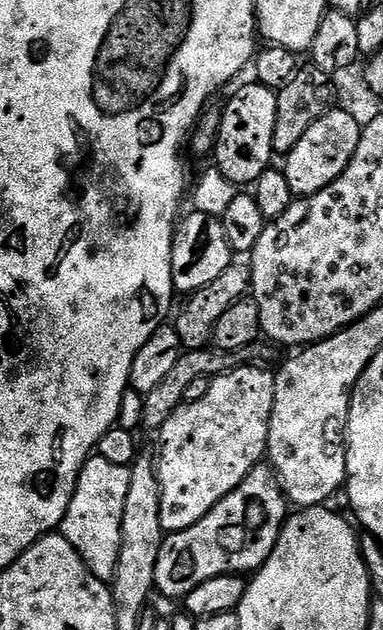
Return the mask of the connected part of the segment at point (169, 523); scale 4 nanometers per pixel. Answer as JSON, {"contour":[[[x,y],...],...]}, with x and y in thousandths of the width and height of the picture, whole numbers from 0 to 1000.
{"contour":[[[655,578],[627,581],[616,587],[606,587],[593,594],[572,594],[556,598],[543,608],[543,621],[538,629],[527,629],[527,635],[507,635],[504,638],[480,638],[444,659],[426,678],[413,684],[418,694],[418,727],[407,733],[407,754],[413,756],[413,768],[418,770],[418,786],[423,787],[423,838],[439,848],[462,848],[486,838],[496,838],[507,832],[517,832],[517,825],[527,825],[527,819],[538,819],[551,810],[569,802],[590,787],[601,787],[601,781],[611,781],[611,775],[621,775],[621,768],[632,768],[632,762],[642,762],[642,756],[666,740],[681,738],[692,732],[700,717],[700,687],[705,686],[705,660],[715,654],[715,616],[721,614],[721,595],[705,586],[687,587],[692,583],[679,578]]]}

